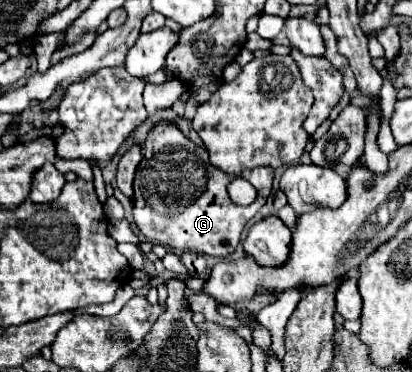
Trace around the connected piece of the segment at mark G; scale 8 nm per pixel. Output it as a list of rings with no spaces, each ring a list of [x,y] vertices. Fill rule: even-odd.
[[[162,121],[148,131],[144,155],[134,175],[132,197],[134,223],[148,241],[162,243],[178,251],[190,249],[212,257],[228,257],[230,253],[234,253],[244,225],[258,213],[258,209],[266,203],[270,195],[274,171],[270,167],[242,171],[242,177],[256,187],[258,197],[252,205],[238,207],[230,201],[226,193],[226,187],[234,179],[234,175],[218,171],[206,159],[206,151],[184,137],[176,123]],[[146,193],[152,193],[152,197],[158,197],[156,193],[164,193],[160,197],[168,197],[170,201],[152,201]],[[152,207],[160,211],[156,211],[156,215],[148,215],[148,209]]]

